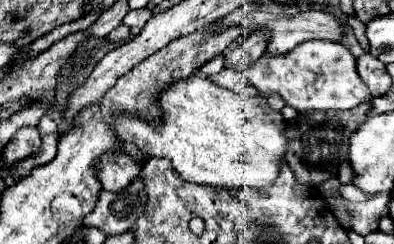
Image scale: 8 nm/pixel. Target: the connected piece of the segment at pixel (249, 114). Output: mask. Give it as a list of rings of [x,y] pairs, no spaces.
[[[194,74],[166,88],[160,94],[160,108],[164,112],[162,124],[148,124],[138,118],[118,116],[110,120],[112,128],[118,132],[122,140],[134,142],[140,150],[148,152],[150,156],[168,158],[172,162],[172,168],[178,174],[182,174],[182,178],[188,182],[208,184],[208,186],[218,186],[218,188],[228,188],[228,190],[240,190],[244,186],[262,190],[262,188],[272,186],[274,180],[278,178],[280,168],[284,164],[286,146],[288,146],[288,138],[284,136],[286,120],[282,118],[280,110],[270,108],[266,98],[232,92],[228,88],[222,88],[210,82],[208,78]]]

